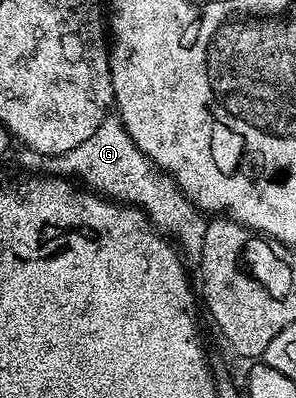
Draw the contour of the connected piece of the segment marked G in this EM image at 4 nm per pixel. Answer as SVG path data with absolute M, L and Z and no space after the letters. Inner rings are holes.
M116 115L107 117L100 127L80 147L56 157L46 157L44 163L51 174L73 179L85 188L123 205L133 205L150 218L150 224L163 235L178 239L182 264L187 270L197 270L200 251L204 251L204 231L207 214L197 209L173 177L161 172L157 165L132 143L122 120Z

